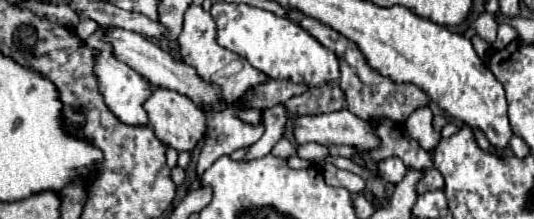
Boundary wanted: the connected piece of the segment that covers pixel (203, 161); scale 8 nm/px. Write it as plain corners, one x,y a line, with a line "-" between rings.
231,111
207,113
207,135
197,161
197,173
203,175
215,159
231,155
237,149
249,149
263,135
263,125
251,127
241,123

